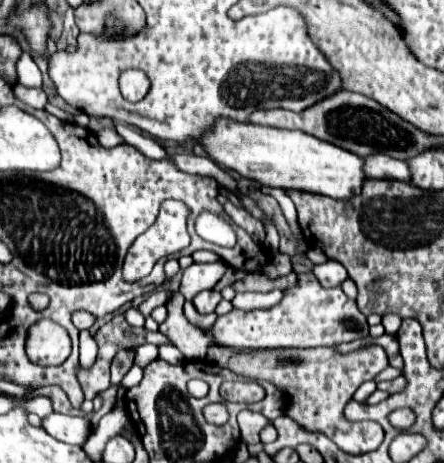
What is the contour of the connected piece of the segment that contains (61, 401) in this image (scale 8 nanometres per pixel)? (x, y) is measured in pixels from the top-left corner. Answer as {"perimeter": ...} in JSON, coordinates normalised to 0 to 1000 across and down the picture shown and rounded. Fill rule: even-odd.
{"perimeter":[[[92,836],[83,844],[74,844],[70,853],[110,853],[119,862],[119,883],[128,892],[146,892],[146,896],[187,896],[178,883],[169,883],[155,870],[155,857],[146,853],[146,844],[137,836]]]}

